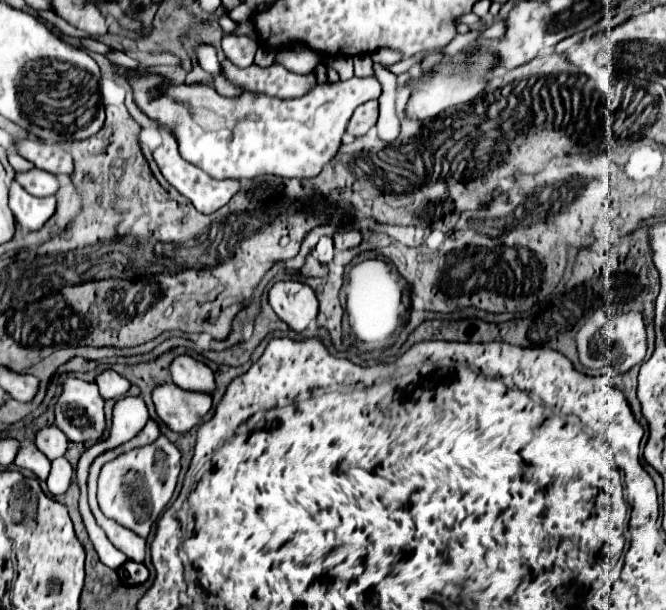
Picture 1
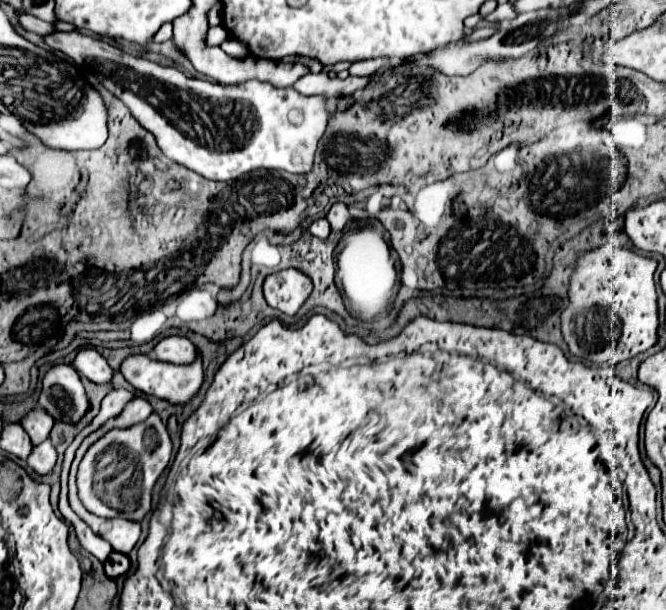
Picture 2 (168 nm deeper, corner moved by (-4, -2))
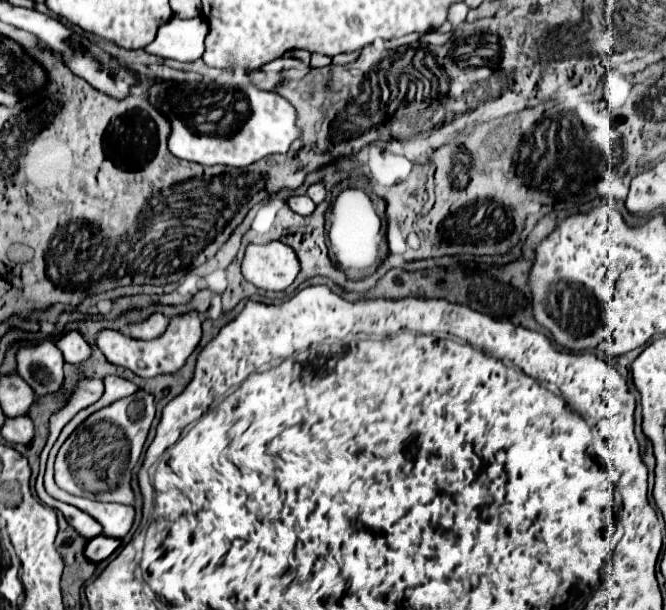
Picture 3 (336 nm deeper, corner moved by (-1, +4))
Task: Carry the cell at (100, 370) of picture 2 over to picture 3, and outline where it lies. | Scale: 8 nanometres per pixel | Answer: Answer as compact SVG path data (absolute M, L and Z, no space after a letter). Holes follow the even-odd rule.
M69 330L65 332L63 336L59 336L55 340L55 346L63 352L63 358L67 362L73 362L73 364L79 364L83 360L87 360L91 356L91 348L89 344L83 340L83 336L75 330Z

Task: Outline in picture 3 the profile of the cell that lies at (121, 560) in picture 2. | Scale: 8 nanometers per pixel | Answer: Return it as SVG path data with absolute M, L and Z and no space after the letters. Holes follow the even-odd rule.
M95 536L91 540L87 540L87 546L85 546L85 556L91 560L91 562L101 562L105 558L109 558L117 548L119 548L121 540L117 538L111 538L111 536Z

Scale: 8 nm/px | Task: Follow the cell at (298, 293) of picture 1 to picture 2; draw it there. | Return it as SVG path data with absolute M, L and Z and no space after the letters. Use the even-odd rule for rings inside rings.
M288 268L276 274L270 274L264 282L264 298L266 302L284 312L286 316L298 316L300 308L312 294L312 282L300 270Z

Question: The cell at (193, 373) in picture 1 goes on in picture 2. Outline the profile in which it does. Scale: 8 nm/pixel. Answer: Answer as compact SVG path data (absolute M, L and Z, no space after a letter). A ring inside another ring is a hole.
M170 336L164 338L152 352L152 356L160 362L172 362L172 364L192 364L198 358L196 346L182 336Z

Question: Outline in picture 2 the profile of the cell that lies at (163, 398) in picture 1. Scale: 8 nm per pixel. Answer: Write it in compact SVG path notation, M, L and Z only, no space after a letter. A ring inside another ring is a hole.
M130 356L122 362L120 372L124 374L124 378L142 394L146 396L156 396L162 398L170 404L180 404L186 406L192 402L192 398L198 394L198 390L202 388L204 382L204 372L202 372L202 360L198 358L198 362L194 362L194 366L174 366L168 362L158 362L158 360L150 360L148 356Z

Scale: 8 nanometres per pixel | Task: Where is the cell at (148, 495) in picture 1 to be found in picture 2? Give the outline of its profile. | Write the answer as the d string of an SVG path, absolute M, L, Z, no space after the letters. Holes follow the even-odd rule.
M156 412L130 430L112 430L86 452L80 464L80 500L96 516L142 522L152 510L154 484L168 472L172 458L172 440Z

